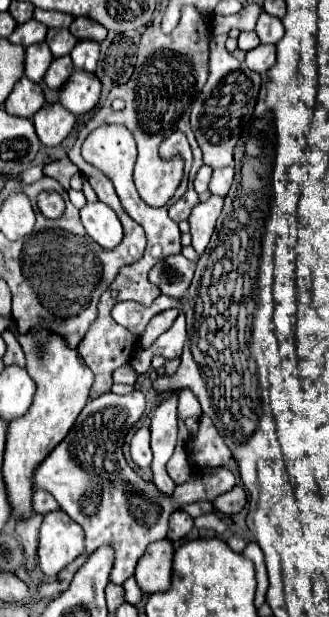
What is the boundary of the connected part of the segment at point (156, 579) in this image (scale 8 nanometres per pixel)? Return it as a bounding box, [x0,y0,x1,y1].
[134,539,174,593]

